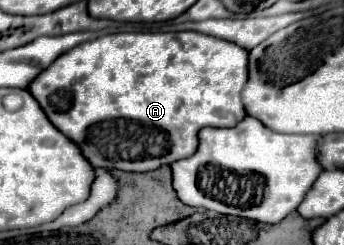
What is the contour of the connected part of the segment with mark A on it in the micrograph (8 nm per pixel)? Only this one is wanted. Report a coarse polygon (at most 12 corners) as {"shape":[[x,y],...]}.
{"shape":[[107,34],[29,86],[93,168],[189,158],[245,118],[247,50]]}

